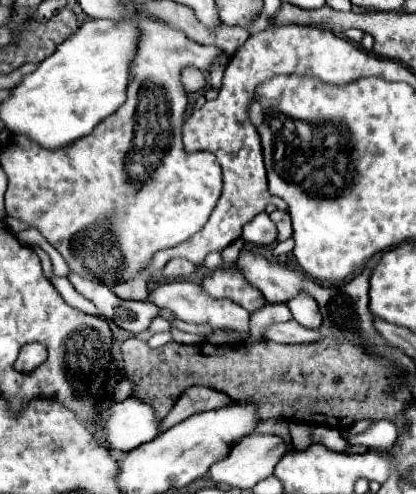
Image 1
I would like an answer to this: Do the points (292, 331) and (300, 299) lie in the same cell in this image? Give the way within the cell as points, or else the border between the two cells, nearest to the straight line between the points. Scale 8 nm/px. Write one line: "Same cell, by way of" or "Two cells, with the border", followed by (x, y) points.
Two cells, with the border (293, 319), (299, 322), (299, 324), (305, 326), (305, 328), (321, 329)

